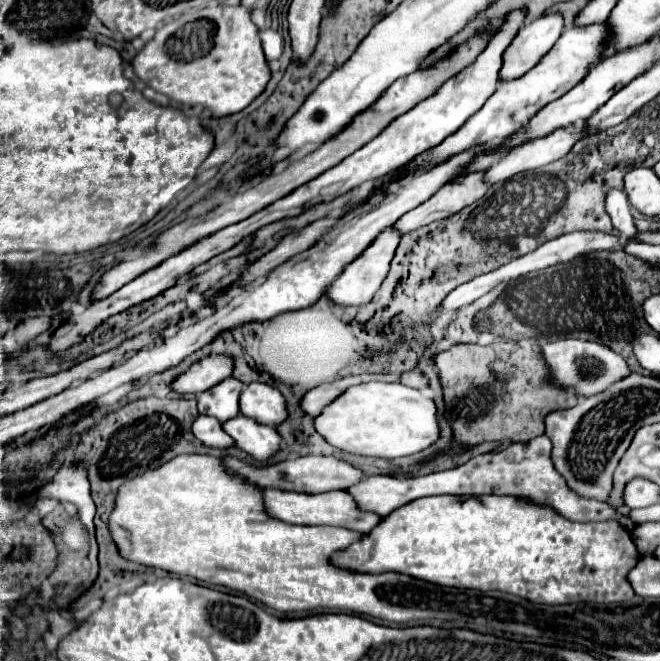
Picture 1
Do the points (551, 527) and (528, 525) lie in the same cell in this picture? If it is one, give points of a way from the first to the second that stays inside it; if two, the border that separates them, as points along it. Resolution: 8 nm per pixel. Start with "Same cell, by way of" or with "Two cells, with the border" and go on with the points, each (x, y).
Same cell, by way of (548, 524), (539, 527)

